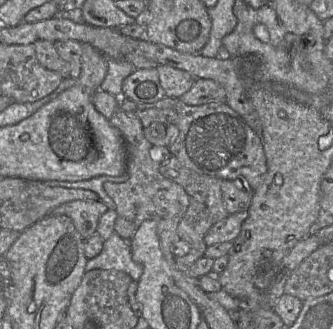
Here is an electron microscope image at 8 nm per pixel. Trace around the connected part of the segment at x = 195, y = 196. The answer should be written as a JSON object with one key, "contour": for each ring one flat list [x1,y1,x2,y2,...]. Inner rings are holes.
{"contour":[[175,157,166,159,161,163,160,173,165,178,182,186,189,198,189,205,178,224,177,234,180,239,189,243,190,251,184,256,176,257,176,266,186,276,191,277,193,264,205,256,204,254,207,248,205,243,206,233,215,223,229,215,223,202,221,191,222,180,188,169,181,165]]}

